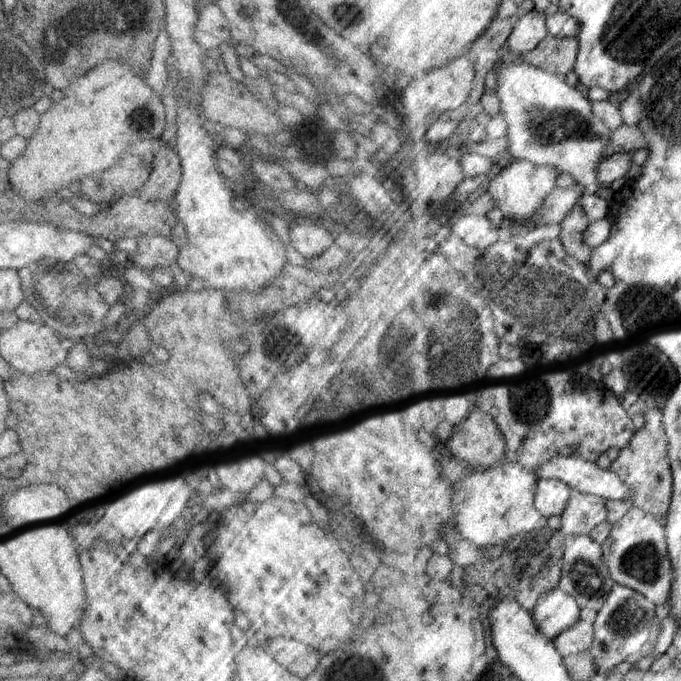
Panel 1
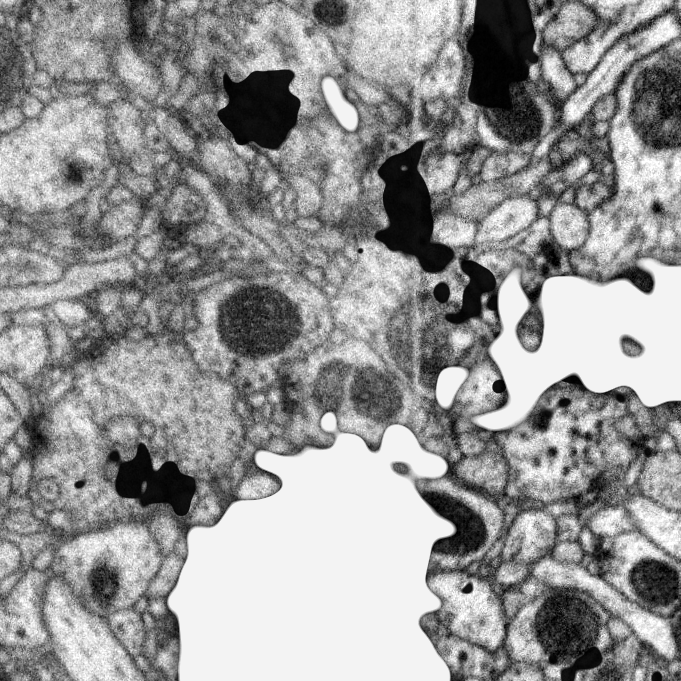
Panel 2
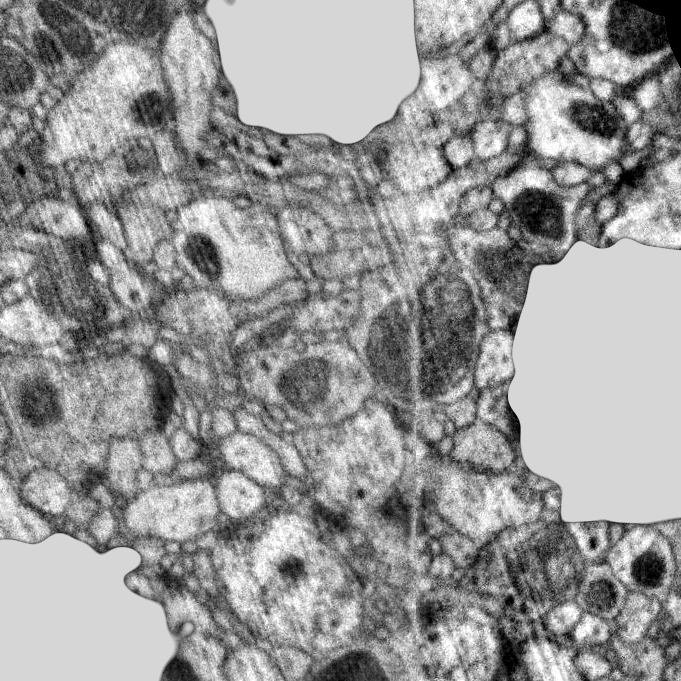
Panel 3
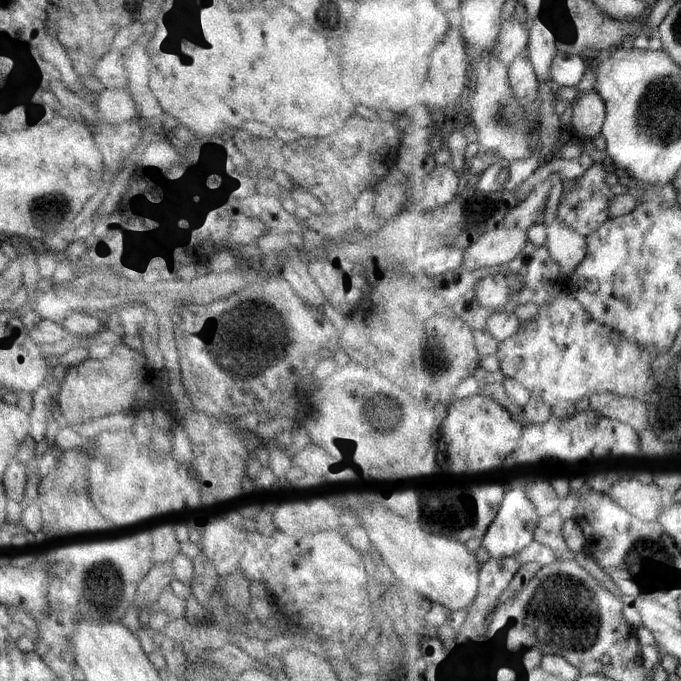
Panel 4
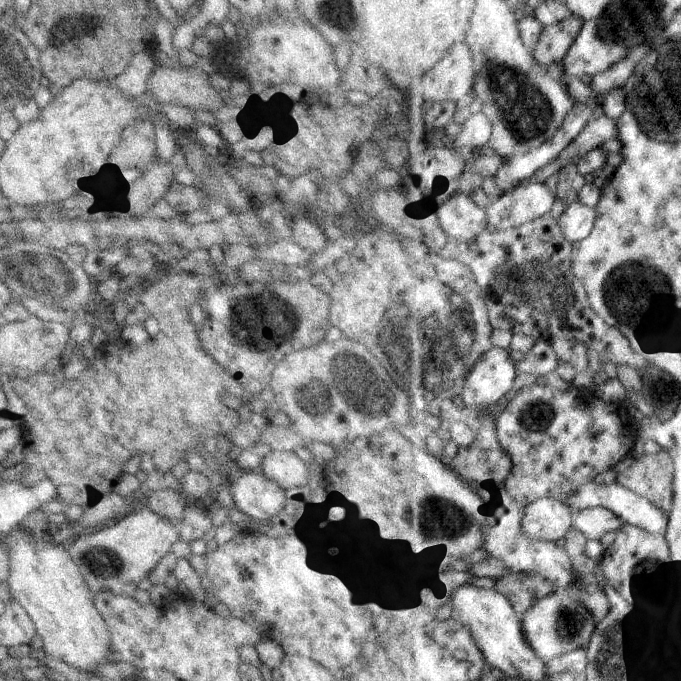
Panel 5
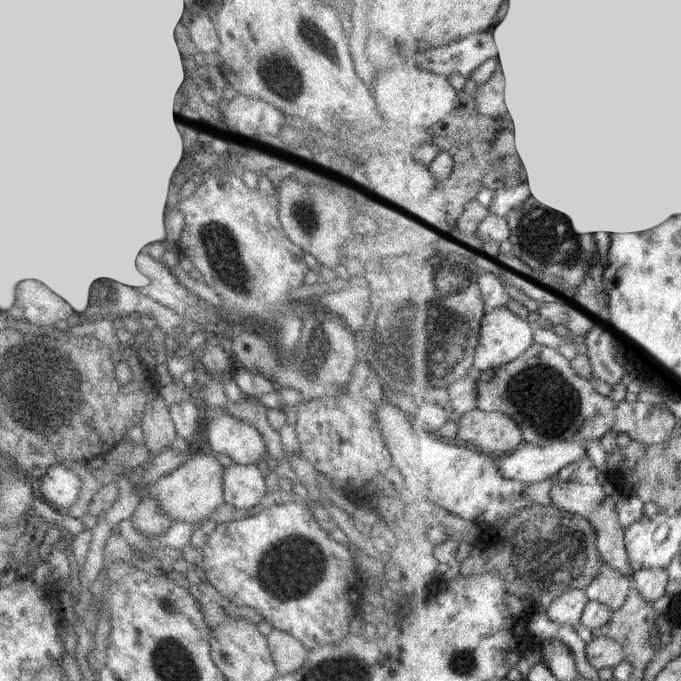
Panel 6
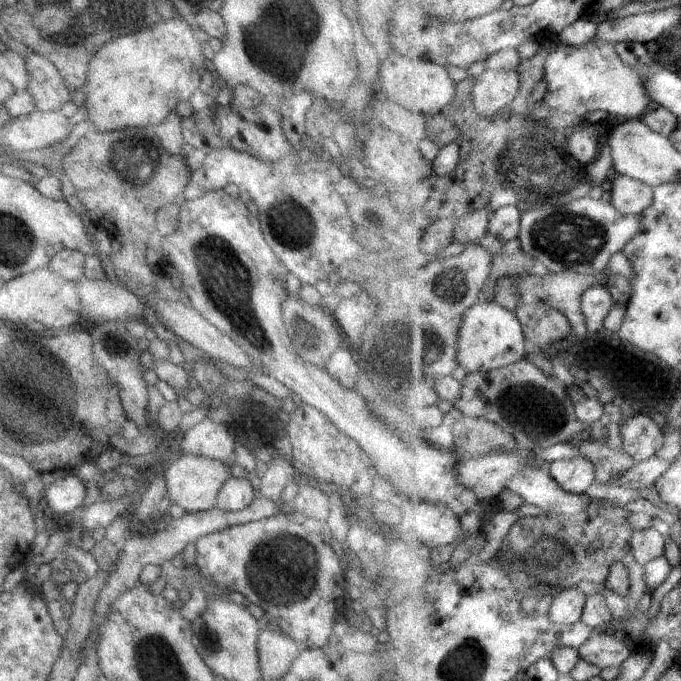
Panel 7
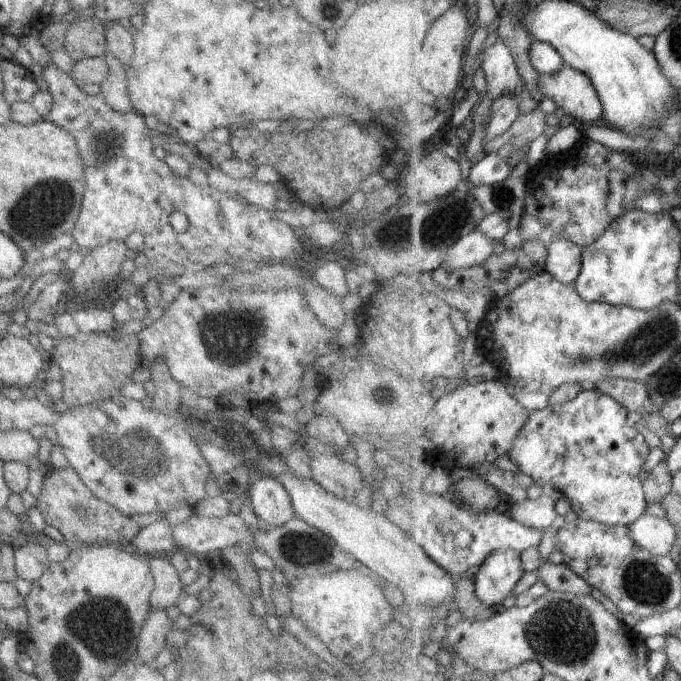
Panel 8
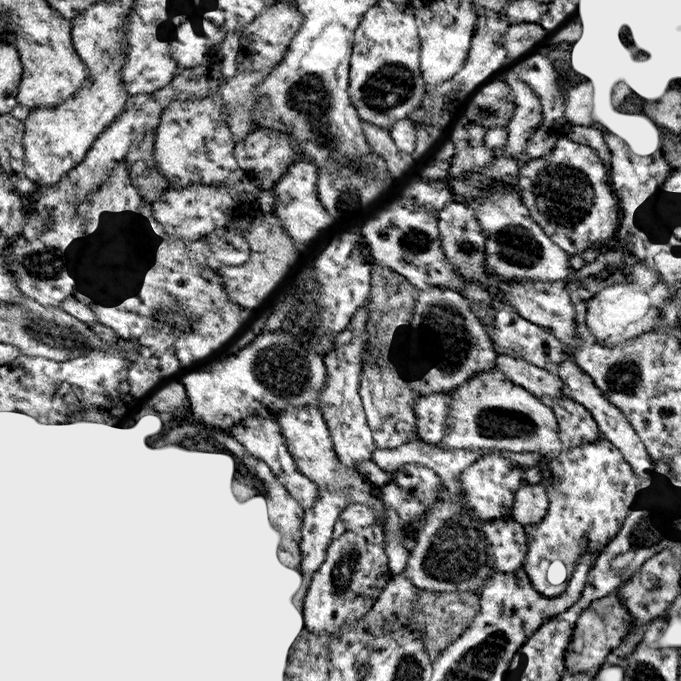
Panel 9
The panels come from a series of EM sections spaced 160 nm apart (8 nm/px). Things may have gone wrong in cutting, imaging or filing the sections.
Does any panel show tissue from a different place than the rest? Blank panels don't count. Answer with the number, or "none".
9

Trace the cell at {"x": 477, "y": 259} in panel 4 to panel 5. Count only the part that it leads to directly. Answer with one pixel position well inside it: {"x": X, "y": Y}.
{"x": 526, "y": 203}

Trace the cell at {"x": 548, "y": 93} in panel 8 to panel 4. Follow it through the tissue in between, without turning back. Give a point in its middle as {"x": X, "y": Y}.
{"x": 589, "y": 116}

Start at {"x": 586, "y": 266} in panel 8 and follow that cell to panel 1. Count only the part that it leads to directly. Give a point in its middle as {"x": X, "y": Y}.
{"x": 673, "y": 253}

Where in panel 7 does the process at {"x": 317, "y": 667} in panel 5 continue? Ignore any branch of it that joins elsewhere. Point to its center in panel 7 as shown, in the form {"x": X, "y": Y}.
{"x": 276, "y": 652}

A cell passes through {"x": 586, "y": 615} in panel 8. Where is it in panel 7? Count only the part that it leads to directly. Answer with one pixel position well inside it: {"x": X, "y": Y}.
{"x": 568, "y": 608}

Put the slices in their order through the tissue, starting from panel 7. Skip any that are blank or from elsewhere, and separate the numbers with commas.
7, 6, 3, 1, 5, 2, 4, 8

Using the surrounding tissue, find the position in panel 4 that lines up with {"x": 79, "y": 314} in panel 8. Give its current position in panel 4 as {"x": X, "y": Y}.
{"x": 80, "y": 322}

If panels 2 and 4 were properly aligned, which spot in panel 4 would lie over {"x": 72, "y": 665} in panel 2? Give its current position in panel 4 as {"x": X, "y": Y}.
{"x": 70, "y": 646}

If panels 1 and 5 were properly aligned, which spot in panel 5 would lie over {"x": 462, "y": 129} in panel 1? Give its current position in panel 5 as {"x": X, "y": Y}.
{"x": 459, "y": 120}

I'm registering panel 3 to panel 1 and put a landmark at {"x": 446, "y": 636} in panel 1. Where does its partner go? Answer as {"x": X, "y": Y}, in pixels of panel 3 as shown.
{"x": 448, "y": 642}

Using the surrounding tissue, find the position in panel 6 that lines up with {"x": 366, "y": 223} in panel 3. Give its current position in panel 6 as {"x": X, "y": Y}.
{"x": 373, "y": 210}

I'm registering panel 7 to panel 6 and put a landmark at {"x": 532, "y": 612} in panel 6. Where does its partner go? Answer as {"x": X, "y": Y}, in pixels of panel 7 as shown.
{"x": 528, "y": 619}

